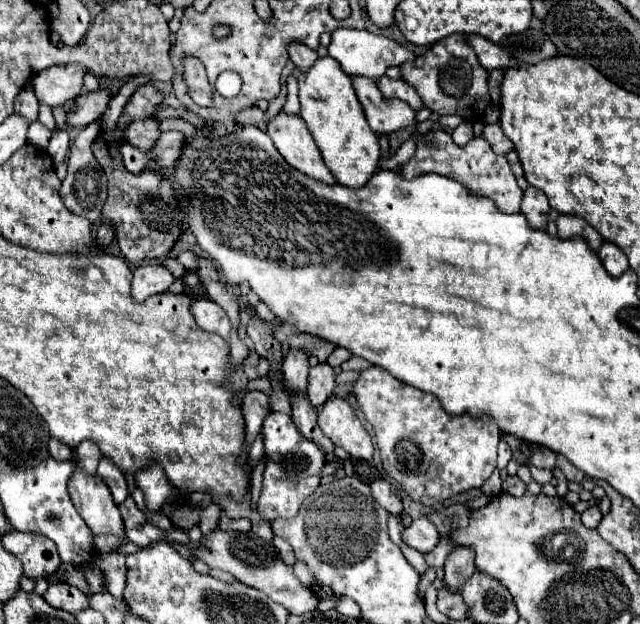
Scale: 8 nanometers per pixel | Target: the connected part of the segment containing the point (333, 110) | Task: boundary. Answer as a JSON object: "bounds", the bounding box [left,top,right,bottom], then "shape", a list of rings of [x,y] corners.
{"bounds":[292,57,380,189],"shape":[[[320,57],[308,73],[292,73],[300,85],[300,117],[310,129],[314,143],[318,145],[326,167],[336,181],[350,189],[360,189],[368,183],[368,177],[376,173],[380,161],[378,135],[364,121],[364,111],[352,89],[352,79],[340,73],[340,67],[332,57]]]}

